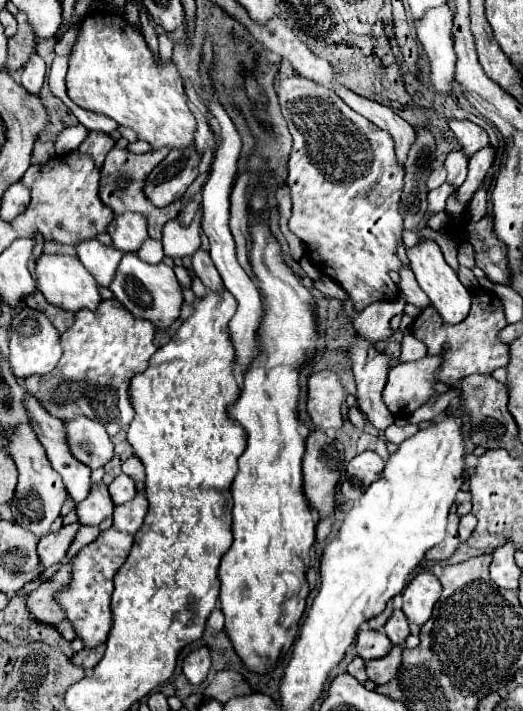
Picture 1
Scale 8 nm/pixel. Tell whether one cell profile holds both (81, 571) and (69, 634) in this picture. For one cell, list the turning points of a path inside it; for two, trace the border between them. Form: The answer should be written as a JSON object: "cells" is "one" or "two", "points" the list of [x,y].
{"cells":"two","points":[[73,559],[70,585],[59,593],[58,600],[61,601],[68,620],[71,620],[75,626],[77,636]]}

